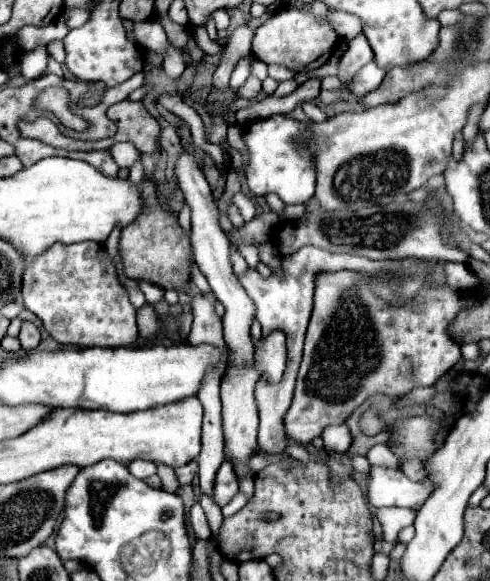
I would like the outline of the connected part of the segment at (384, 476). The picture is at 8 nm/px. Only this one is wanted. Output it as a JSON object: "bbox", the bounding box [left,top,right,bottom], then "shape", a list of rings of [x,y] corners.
{"bbox":[367,466,431,508],"shape":[[[371,466],[367,498],[375,508],[383,506],[415,508],[421,506],[429,494],[431,490],[425,486],[425,482],[413,482],[401,470]]]}

